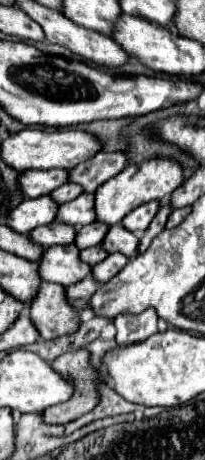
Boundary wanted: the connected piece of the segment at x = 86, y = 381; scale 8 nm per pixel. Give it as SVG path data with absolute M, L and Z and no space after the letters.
M73 350L63 354L61 358L57 358L55 362L51 362L51 366L63 376L69 378L77 390L73 394L73 398L65 404L57 404L51 406L49 410L45 410L43 418L49 424L67 424L73 422L77 418L81 418L83 414L91 412L101 396L99 396L99 388L97 382L101 380L101 374L91 368L91 354L87 350Z

